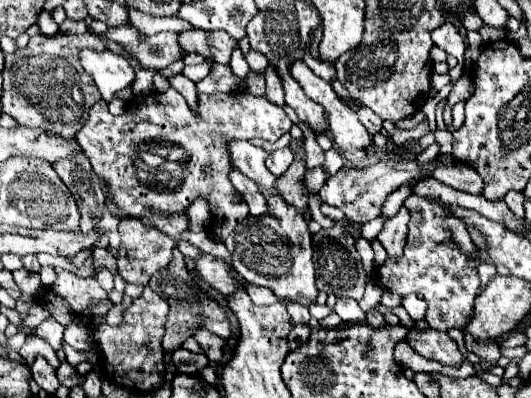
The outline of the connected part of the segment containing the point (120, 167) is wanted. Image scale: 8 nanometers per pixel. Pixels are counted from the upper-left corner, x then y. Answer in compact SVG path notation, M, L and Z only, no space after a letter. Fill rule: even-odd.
M167 88L165 92L131 98L121 116L109 114L107 102L95 102L95 106L91 106L91 118L83 130L79 130L75 140L91 160L95 174L101 176L101 182L107 178L115 204L121 210L127 210L129 216L143 214L147 208L159 212L179 212L187 210L195 198L205 198L211 206L213 234L225 240L233 228L249 216L247 202L241 200L241 194L229 180L229 172L235 168L231 162L229 142L255 138L277 142L285 132L289 132L291 124L293 122L283 108L271 104L265 96L253 96L245 90L209 96L197 94L197 112L193 112L187 100L175 88ZM151 140L179 144L189 156L189 172L185 172L181 184L177 184L173 190L155 190L137 178L131 156L139 150L139 144Z

